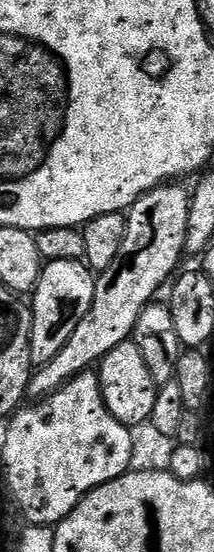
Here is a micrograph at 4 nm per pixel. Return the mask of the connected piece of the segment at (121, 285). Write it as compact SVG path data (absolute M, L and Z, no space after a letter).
M181 182L158 184L128 209L123 246L119 246L115 262L111 262L111 266L97 276L91 310L83 314L83 322L75 326L67 346L63 346L51 362L40 365L29 377L27 396L30 401L40 402L52 396L71 378L100 365L101 359L111 354L115 346L132 337L139 314L143 314L148 304L154 303L156 296L153 295L174 279L175 273L182 267L181 256L186 255L191 192L183 185Z

